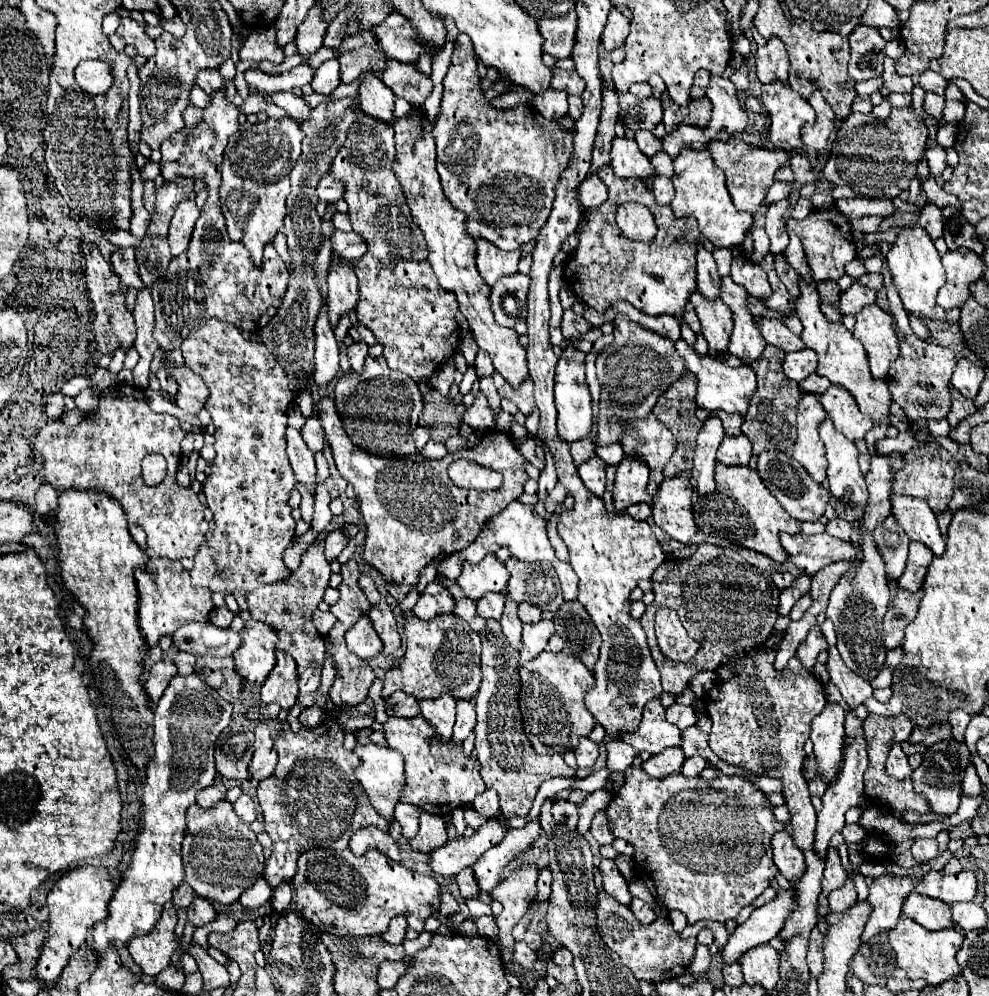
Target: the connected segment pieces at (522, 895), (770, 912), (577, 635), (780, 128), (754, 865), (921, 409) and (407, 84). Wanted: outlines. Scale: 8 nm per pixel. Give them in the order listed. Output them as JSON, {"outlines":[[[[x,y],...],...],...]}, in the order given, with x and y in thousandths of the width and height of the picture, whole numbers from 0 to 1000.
{"outlines":[[[[528,867],[518,880],[510,882],[495,900],[510,910],[510,916],[502,920],[502,928],[506,932],[506,948],[510,954],[518,954],[520,942],[518,932],[526,926],[532,918],[536,906],[542,902],[542,884],[544,884],[544,869],[542,867]]],[[[807,884],[801,886],[801,892],[793,894],[787,892],[785,902],[772,908],[770,912],[764,912],[760,920],[744,932],[742,938],[738,938],[734,950],[728,954],[730,970],[748,966],[748,960],[756,956],[762,950],[775,948],[787,936],[791,934],[791,928],[795,928],[795,920],[799,920],[799,912],[803,912],[803,892]]],[[[584,602],[570,604],[562,612],[558,624],[562,629],[562,637],[572,645],[572,651],[599,673],[605,661],[607,637],[593,610],[588,610]]],[[[783,80],[770,85],[770,102],[779,114],[779,143],[791,145],[795,143],[799,149],[811,149],[811,129],[817,122],[825,120],[823,108],[819,108],[817,100],[807,96],[797,84]]],[[[635,769],[631,787],[619,799],[611,815],[617,835],[641,849],[641,876],[647,880],[653,878],[659,884],[661,892],[657,894],[663,906],[675,914],[688,914],[696,922],[696,928],[706,924],[734,926],[744,922],[752,910],[760,908],[762,902],[779,890],[779,882],[787,876],[781,867],[779,841],[783,835],[793,833],[793,827],[783,821],[775,799],[754,781],[726,779],[722,783],[712,783],[710,779],[694,781],[681,777],[661,783],[655,781],[649,771]]],[[[896,265],[892,267],[892,277],[894,277],[894,285],[896,285],[896,293],[898,293],[898,303],[900,303],[900,313],[904,317],[904,323],[908,327],[910,333],[910,357],[908,361],[900,367],[900,373],[896,378],[896,384],[900,388],[900,396],[902,402],[916,414],[916,418],[926,424],[930,420],[957,420],[959,412],[961,412],[961,378],[963,378],[963,369],[967,365],[967,355],[950,345],[938,343],[938,341],[930,341],[918,327],[918,315],[912,307],[912,301],[906,293],[906,289],[902,287],[902,279],[900,273],[896,269]]],[[[390,60],[390,68],[386,70],[386,82],[402,96],[413,100],[417,106],[425,106],[437,92],[435,76],[427,76],[417,64],[408,64],[402,60]]]]}

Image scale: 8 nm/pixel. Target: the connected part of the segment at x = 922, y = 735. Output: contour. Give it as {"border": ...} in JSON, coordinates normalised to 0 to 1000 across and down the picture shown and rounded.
{"border":[[[950,727],[950,729],[944,729],[944,731],[924,731],[922,737],[920,737],[920,743],[922,747],[936,747],[936,749],[942,749],[954,741],[961,741],[963,735],[961,735],[961,727]]]}

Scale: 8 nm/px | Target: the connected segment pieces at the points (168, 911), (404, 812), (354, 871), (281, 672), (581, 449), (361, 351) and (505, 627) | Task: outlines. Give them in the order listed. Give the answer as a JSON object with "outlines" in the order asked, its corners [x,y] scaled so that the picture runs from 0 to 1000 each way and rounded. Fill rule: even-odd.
{"outlines":[[[[168,906],[164,914],[164,922],[158,926],[156,934],[144,942],[131,944],[129,954],[146,978],[158,980],[170,970],[172,960],[178,954],[176,928],[178,928],[176,910],[174,906]]],[[[400,807],[398,817],[400,817],[400,823],[406,829],[408,841],[417,843],[423,837],[423,823],[425,823],[427,813],[423,813],[423,811],[415,809],[415,807]]],[[[311,851],[301,859],[301,873],[295,882],[301,916],[328,936],[340,940],[378,940],[392,932],[392,926],[408,918],[413,930],[421,936],[429,934],[431,922],[443,914],[443,886],[435,880],[417,876],[402,865],[374,853],[368,859],[358,859],[354,851],[332,853]]],[[[279,653],[279,669],[263,691],[263,701],[267,707],[283,707],[287,713],[293,713],[299,707],[301,699],[301,679],[297,661]]],[[[603,428],[599,430],[599,434],[588,440],[588,442],[582,442],[576,446],[576,454],[578,454],[578,460],[582,464],[582,468],[586,468],[590,462],[597,462],[603,454],[601,454],[601,440],[603,440]]],[[[358,343],[356,347],[352,347],[350,357],[352,357],[352,363],[354,363],[358,373],[366,373],[370,355],[372,355],[372,345],[370,343]]],[[[512,598],[512,608],[510,608],[510,616],[506,620],[506,627],[508,627],[508,637],[512,639],[516,651],[528,653],[528,643],[526,643],[528,624],[522,616],[522,608],[524,608],[524,604],[520,604],[516,598]]]]}

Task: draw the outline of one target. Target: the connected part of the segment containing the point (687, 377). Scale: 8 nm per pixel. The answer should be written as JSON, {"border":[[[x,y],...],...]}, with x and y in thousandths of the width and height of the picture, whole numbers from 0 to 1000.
{"border":[[[694,371],[690,376],[690,382],[684,382],[663,404],[663,408],[659,410],[659,416],[665,418],[665,422],[677,430],[677,434],[684,438],[686,442],[686,448],[684,448],[684,454],[679,456],[677,464],[671,468],[671,478],[679,480],[679,478],[686,478],[686,476],[696,476],[698,470],[700,470],[700,456],[702,456],[702,450],[704,450],[704,438],[710,430],[710,424],[704,420],[704,406],[702,406],[702,394],[706,392],[706,386],[702,382],[702,376],[698,371]]]}

